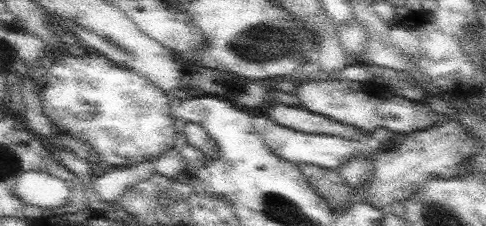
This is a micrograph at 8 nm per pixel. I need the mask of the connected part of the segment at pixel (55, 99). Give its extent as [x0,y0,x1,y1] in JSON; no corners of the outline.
[41,53,176,167]

